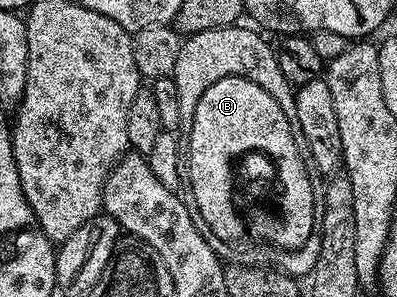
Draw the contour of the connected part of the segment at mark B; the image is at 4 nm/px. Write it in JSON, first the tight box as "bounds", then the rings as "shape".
{"bounds":[184,76,314,236],"shape":[[[225,76],[209,85],[194,107],[193,122],[188,125],[187,132],[184,166],[191,175],[192,195],[198,206],[199,218],[206,216],[218,235],[230,236],[238,226],[228,198],[230,156],[251,146],[265,147],[282,164],[284,212],[292,222],[304,222],[302,226],[308,228],[314,209],[310,200],[312,188],[308,188],[306,182],[311,169],[302,155],[293,121],[285,117],[280,104],[258,83],[243,76]]]}

